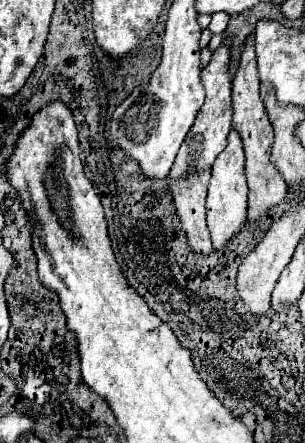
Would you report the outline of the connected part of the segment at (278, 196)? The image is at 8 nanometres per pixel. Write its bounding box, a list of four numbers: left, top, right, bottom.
[233,33,287,223]

